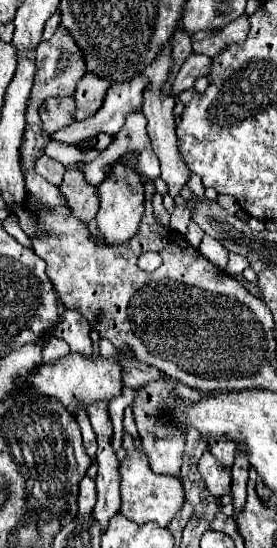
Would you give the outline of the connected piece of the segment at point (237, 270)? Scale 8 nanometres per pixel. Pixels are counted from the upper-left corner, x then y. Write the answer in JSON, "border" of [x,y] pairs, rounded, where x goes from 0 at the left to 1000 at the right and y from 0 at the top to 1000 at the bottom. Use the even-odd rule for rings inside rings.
{"border":[[[830,462],[830,476],[816,484],[816,498],[845,498],[845,502],[874,502],[874,495],[895,487],[895,473],[874,465],[845,465]]]}

